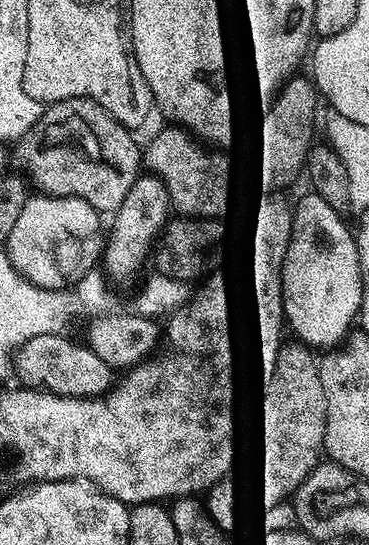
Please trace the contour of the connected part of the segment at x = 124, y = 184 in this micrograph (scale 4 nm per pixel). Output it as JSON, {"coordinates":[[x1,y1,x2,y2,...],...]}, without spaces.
{"coordinates":[[91,98,51,102,43,109,40,120,36,120,36,124,32,124,32,128,28,128,28,132,17,139,16,162,26,169,25,177,32,183,35,191,61,198,79,198,92,204,94,210,113,212,122,207,124,196,128,196,132,184,140,176,140,146,134,143,130,134,133,133,121,126,108,112,104,112,104,108,100,108,100,104,96,104]]}

